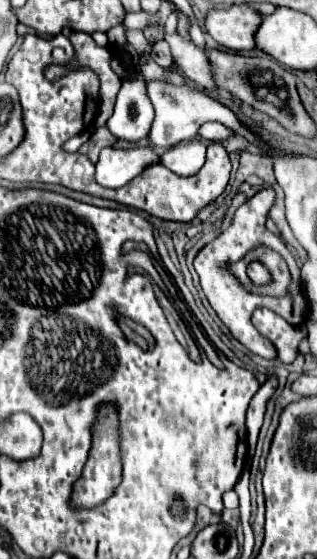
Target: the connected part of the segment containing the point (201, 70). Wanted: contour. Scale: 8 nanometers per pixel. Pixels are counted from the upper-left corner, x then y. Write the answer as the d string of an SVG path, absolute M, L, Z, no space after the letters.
M164 32L164 40L170 44L174 64L184 72L184 76L190 82L194 82L202 90L216 88L214 78L210 74L210 64L208 64L206 52L202 48L198 48L194 42L182 38L178 32L174 32L174 34Z

